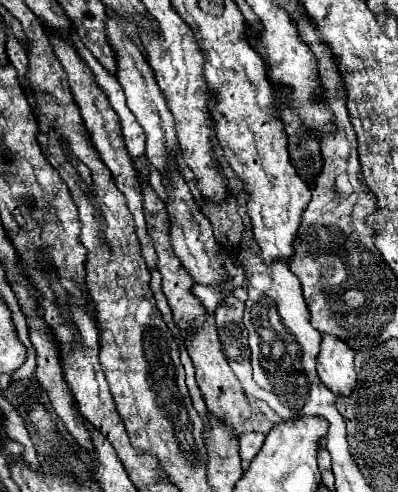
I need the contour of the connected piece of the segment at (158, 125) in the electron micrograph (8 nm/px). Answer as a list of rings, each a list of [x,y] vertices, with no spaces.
[[[108,16],[108,34],[112,44],[116,44],[116,52],[120,52],[120,80],[118,82],[124,88],[127,106],[146,132],[146,158],[160,170],[164,168],[164,148],[172,148],[172,154],[176,156],[176,132],[172,130],[172,114],[168,112],[168,106],[164,104],[164,94],[160,92],[152,76],[152,68],[146,62],[142,50],[138,48],[134,40],[126,38],[128,34],[122,22],[114,16]]]

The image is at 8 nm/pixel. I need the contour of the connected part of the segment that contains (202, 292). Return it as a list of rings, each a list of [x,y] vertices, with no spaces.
[[[192,286],[192,290],[190,290],[200,302],[202,302],[202,306],[204,306],[204,310],[212,316],[214,314],[214,310],[216,310],[216,306],[220,304],[220,300],[222,300],[222,294],[220,294],[220,290],[216,290],[216,288],[202,288],[202,286]]]

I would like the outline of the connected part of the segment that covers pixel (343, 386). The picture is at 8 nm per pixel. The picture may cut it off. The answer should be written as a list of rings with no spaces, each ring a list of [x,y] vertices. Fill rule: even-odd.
[[[324,334],[320,344],[320,354],[316,362],[316,370],[320,380],[334,394],[348,394],[356,384],[354,370],[354,350],[348,344],[342,344],[340,338]]]

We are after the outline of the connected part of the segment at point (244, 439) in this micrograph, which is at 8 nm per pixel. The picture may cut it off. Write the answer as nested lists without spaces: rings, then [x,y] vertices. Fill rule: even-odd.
[[[257,432],[243,433],[239,436],[239,454],[242,460],[252,460],[262,448],[264,434]]]

